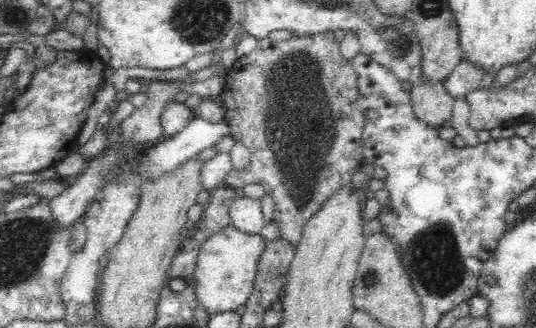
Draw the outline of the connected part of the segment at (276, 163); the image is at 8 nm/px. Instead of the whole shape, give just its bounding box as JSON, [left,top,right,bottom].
[221,31,364,247]

